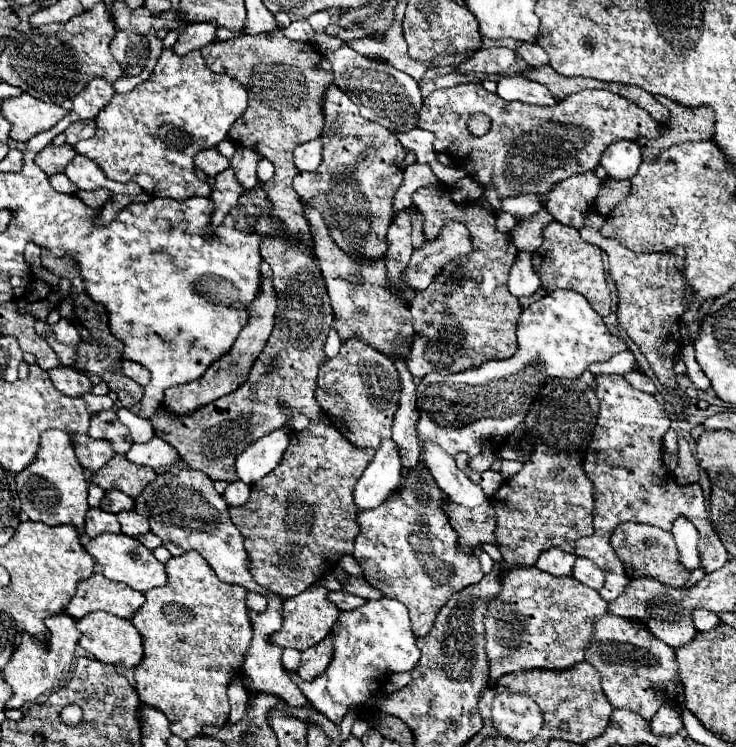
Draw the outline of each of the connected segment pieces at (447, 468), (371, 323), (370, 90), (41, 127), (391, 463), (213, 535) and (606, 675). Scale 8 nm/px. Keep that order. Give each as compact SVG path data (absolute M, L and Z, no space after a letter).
M427 442L423 446L423 462L429 468L433 480L437 482L437 486L455 502L467 506L467 508L477 508L479 504L483 504L487 498L481 492L481 488L477 488L477 484L473 484L469 480L469 476L465 476L457 466L453 456L449 456L441 446Z
M303 202L305 206L305 218L311 230L313 240L313 254L319 260L327 292L331 298L331 306L335 312L335 330L341 338L341 342L349 338L359 338L361 342L369 344L383 356L395 360L399 356L393 350L393 342L399 340L413 340L413 324L411 324L411 312L405 298L397 296L395 290L391 290L387 280L387 266L385 258L381 260L363 260L363 258L351 258L349 254L341 252L341 248L333 242L323 216Z
M343 44L335 52L329 52L329 62L333 64L335 84L351 96L351 100L359 106L363 118L379 122L391 132L405 132L417 126L417 120L419 120L417 116L423 106L423 98L419 94L417 82L409 74L399 72L389 64L369 60L357 54L347 44Z
M29 94L1 100L1 116L11 122L9 136L17 142L27 142L31 136L51 130L65 114L61 106L35 100Z
M385 440L377 450L373 462L367 466L363 476L355 486L355 506L357 510L377 508L397 486L399 480L399 448L391 440Z
M167 468L157 474L157 478L135 498L135 510L141 516L147 516L151 532L163 540L163 546L173 556L195 550L207 560L219 580L241 584L253 592L263 592L263 588L249 574L249 558L243 548L243 536L229 520L227 508L225 498L215 492L213 482L203 472L191 468Z
M615 614L597 616L593 628L593 638L585 650L585 662L589 662L599 672L601 688L613 708L633 710L639 712L645 720L651 720L653 712L657 712L657 708L663 706L669 696L673 702L671 706L681 710L675 686L679 672L673 648L655 636L651 638L651 632L645 632L645 628L639 624L631 624L629 620L623 620Z

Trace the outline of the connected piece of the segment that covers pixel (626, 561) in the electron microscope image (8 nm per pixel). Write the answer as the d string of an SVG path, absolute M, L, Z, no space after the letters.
M633 522L619 524L611 534L611 546L613 546L615 554L619 556L619 560L623 562L625 574L631 580L635 580L635 578L655 578L665 586L681 588L691 576L691 572L687 572L679 564L679 554L677 554L677 548L675 548L673 534L665 532L661 528L653 528L653 526L645 526L645 524L633 524Z

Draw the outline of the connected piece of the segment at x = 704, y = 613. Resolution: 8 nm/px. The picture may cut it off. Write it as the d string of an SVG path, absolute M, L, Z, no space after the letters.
M697 608L692 613L692 621L698 631L708 632L719 624L719 617L703 608Z

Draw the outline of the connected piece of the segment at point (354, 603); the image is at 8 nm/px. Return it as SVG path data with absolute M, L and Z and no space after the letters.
M339 590L339 592L329 592L327 600L329 600L329 602L333 602L333 604L335 604L339 610L343 610L343 612L353 610L353 608L359 608L359 604L365 604L365 600L363 600L363 598L353 596L353 594L345 592L345 590Z

